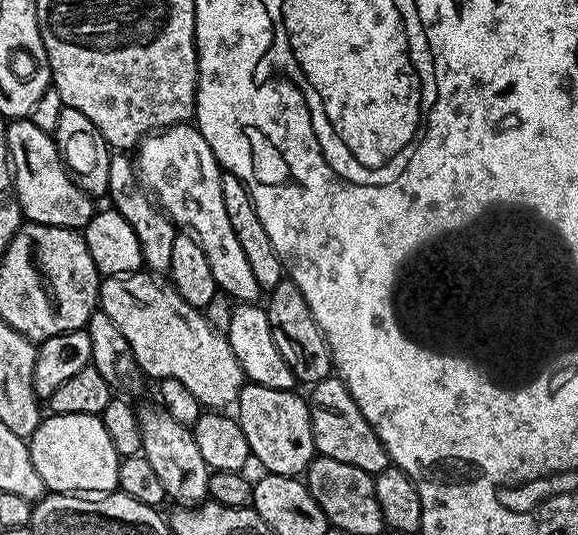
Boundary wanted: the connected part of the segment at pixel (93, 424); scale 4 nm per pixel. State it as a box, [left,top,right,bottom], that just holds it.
[27,414,121,493]

